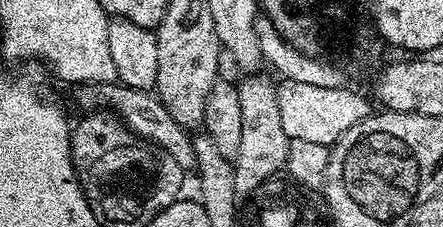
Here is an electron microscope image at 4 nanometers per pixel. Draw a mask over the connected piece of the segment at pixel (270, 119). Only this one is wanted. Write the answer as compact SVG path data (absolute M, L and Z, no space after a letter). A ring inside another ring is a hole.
M246 75L245 81L237 84L239 107L243 110L243 139L239 145L239 154L233 161L233 173L235 194L240 197L256 193L264 180L271 179L277 171L280 173L284 169L290 142L288 134L283 130L283 122L279 119L277 84L261 75Z

